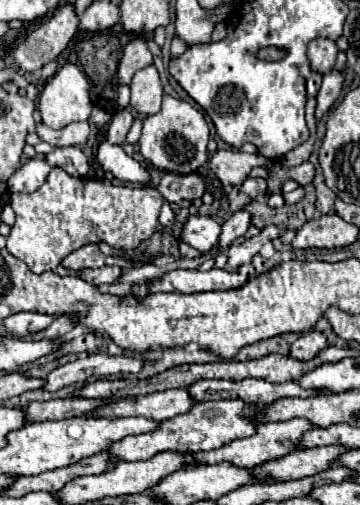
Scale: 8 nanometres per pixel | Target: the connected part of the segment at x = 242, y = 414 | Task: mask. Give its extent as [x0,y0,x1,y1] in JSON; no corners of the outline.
[108,401,256,463]

